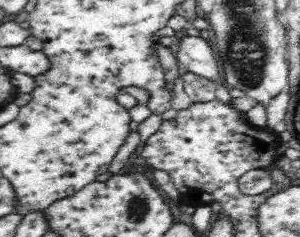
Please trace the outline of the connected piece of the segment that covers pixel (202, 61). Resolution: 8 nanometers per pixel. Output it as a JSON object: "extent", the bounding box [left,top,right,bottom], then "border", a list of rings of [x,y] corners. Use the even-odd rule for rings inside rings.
{"extent":[177,35,220,83],"border":[[[184,35],[180,40],[177,60],[182,72],[194,72],[216,83],[220,78],[220,68],[216,53],[207,39],[199,36]]]}

